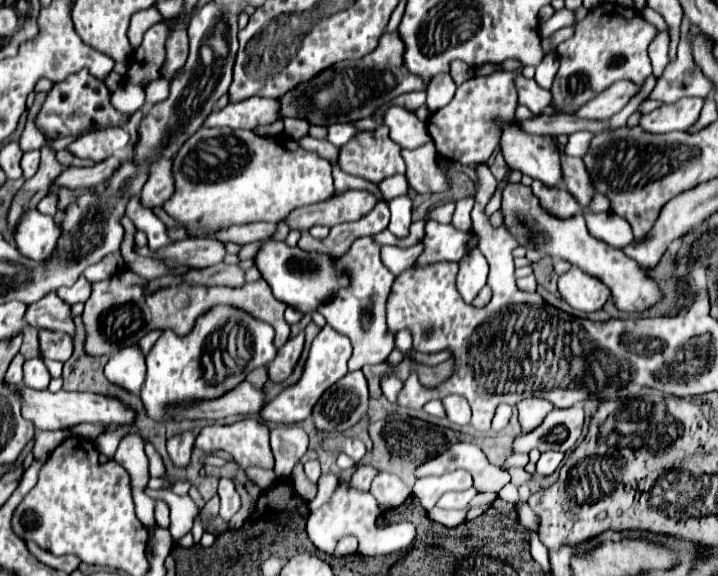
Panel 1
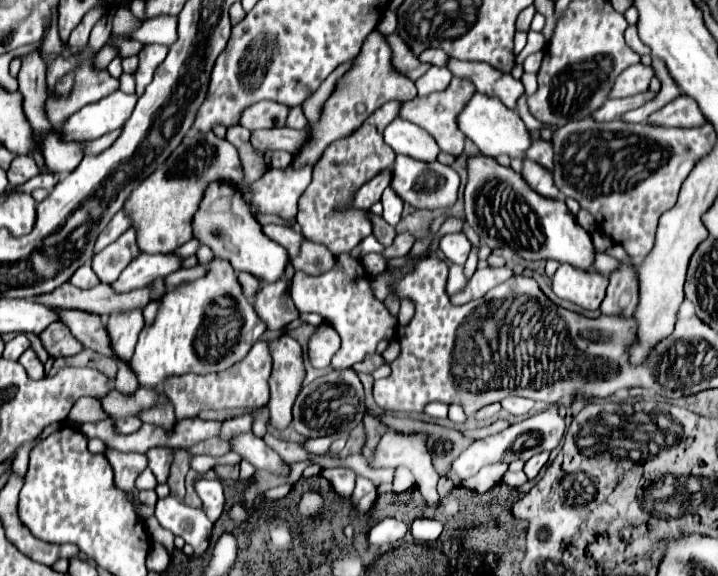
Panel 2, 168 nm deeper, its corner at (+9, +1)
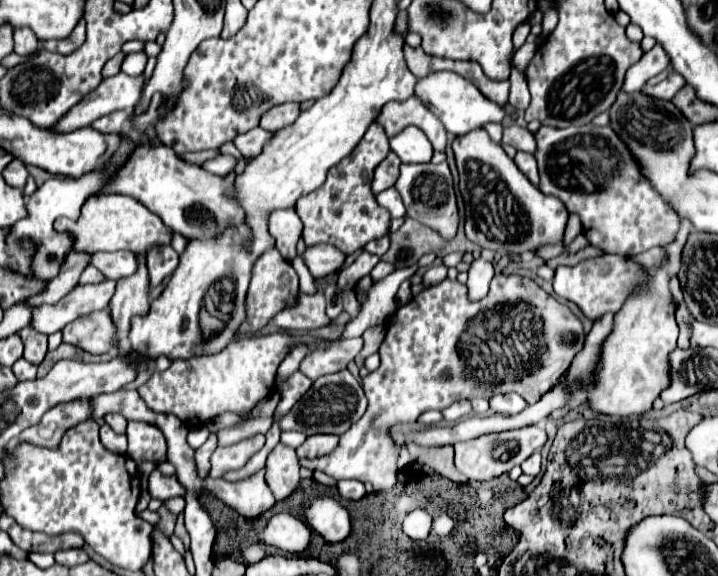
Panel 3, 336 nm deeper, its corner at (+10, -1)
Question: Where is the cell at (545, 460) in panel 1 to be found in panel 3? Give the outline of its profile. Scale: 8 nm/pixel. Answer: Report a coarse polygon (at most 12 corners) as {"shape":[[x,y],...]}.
{"shape":[[541,452],[521,464],[523,474],[535,478],[541,470]]}

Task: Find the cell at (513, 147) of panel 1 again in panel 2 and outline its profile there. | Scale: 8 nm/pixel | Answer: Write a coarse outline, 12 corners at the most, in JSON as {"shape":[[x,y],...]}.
{"shape":[[474,92],[456,116],[482,154],[526,158],[516,110]]}

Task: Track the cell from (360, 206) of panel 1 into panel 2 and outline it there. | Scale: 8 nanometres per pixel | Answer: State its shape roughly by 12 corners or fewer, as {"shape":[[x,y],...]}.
{"shape":[[392,170],[376,174],[354,194],[354,208],[368,210],[390,186]]}

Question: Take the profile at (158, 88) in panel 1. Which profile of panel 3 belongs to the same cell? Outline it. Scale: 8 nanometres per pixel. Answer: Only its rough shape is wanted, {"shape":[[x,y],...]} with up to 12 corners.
{"shape":[[143,76],[107,78],[57,122],[55,130],[91,126],[115,110],[133,110]]}

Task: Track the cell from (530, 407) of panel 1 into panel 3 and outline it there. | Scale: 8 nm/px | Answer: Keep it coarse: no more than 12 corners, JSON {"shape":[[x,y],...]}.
{"shape":[[519,394],[493,396],[491,410],[519,414],[527,402]]}

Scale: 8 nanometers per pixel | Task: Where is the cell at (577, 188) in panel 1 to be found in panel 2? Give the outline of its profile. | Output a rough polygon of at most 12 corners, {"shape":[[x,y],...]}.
{"shape":[[534,138],[526,158],[552,170],[552,144]]}

